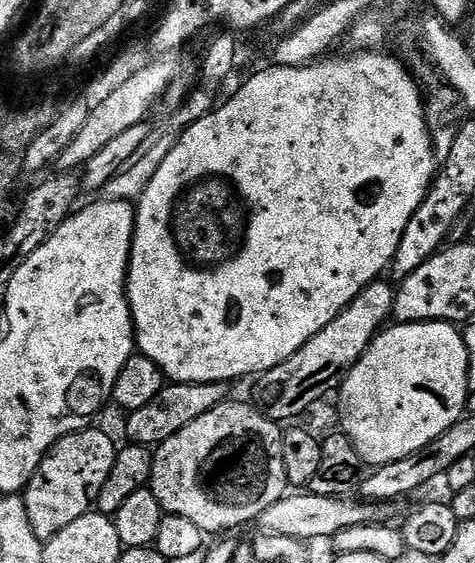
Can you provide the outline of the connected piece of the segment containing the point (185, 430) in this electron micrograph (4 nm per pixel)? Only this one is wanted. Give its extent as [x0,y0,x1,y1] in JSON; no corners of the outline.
[150,399,290,535]

